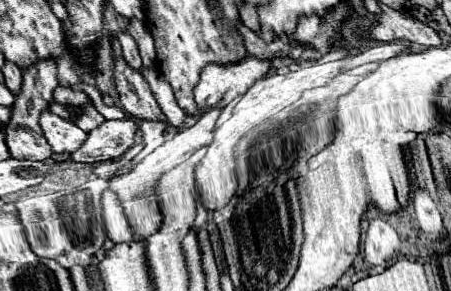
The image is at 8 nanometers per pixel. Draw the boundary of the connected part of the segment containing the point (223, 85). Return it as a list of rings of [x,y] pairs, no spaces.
[[[253,54],[243,56],[237,62],[229,62],[229,64],[209,64],[203,68],[201,72],[201,80],[195,86],[195,102],[197,102],[197,110],[199,114],[187,114],[185,116],[185,124],[183,128],[195,124],[207,110],[223,110],[231,100],[235,100],[239,94],[245,94],[257,80],[265,78],[269,74],[269,70],[273,68],[273,60],[269,58],[257,58]]]

